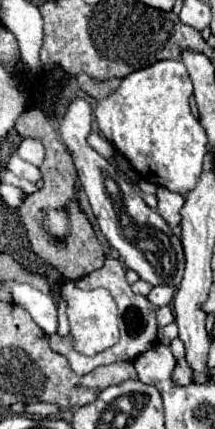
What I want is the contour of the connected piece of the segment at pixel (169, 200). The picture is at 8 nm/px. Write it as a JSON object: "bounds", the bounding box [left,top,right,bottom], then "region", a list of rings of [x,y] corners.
{"bounds":[157,187,185,225],"region":[[[157,187],[157,199],[159,199],[159,205],[157,205],[157,213],[171,225],[179,225],[181,221],[181,207],[185,203],[183,195],[175,193],[175,191],[169,191],[169,189],[163,189],[163,187]]]}

